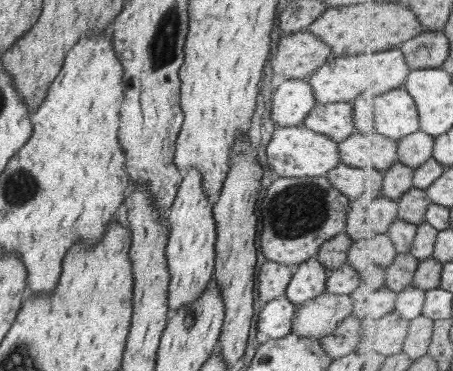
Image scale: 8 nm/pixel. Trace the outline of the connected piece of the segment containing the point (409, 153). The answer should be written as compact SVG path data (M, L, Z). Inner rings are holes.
M424 130L405 136L398 141L400 161L418 169L434 157L436 140L437 136L433 136Z

